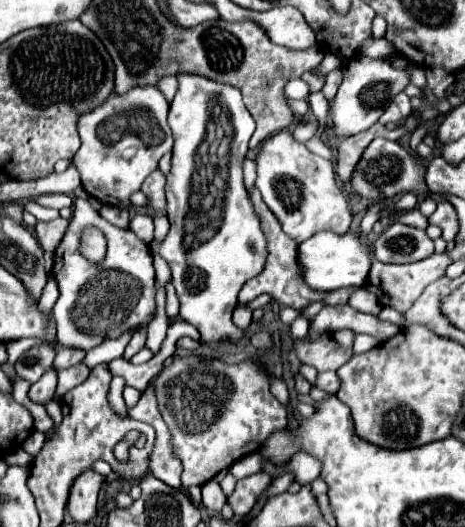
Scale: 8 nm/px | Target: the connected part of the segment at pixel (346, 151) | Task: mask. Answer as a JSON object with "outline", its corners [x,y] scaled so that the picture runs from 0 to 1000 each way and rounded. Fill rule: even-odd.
{"outline":[[[804,233],[800,245],[787,245],[770,256],[757,256],[748,264],[740,264],[727,279],[727,309],[723,309],[723,328],[731,336],[735,347],[753,347],[757,328],[766,309],[774,306],[783,283],[809,264],[809,260],[843,260],[843,268],[869,260],[873,252],[882,252],[877,241],[852,241],[843,249],[834,249],[822,233]]]}

